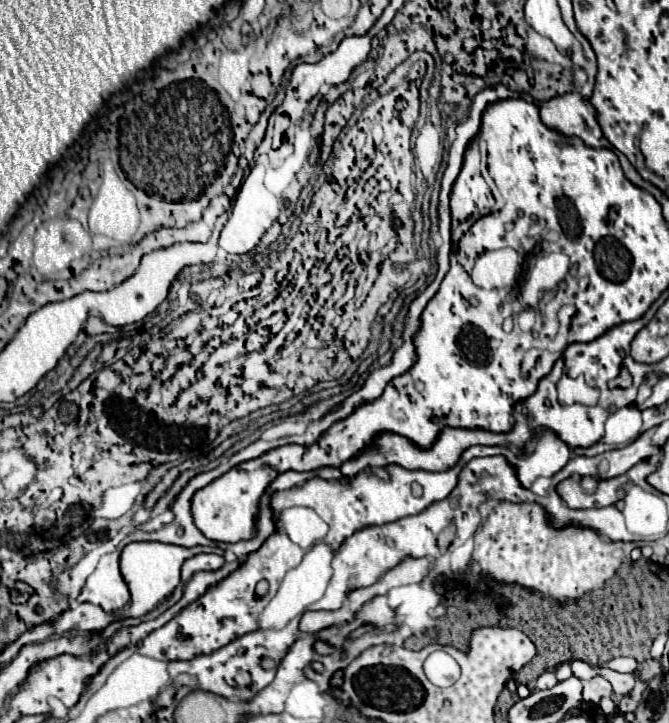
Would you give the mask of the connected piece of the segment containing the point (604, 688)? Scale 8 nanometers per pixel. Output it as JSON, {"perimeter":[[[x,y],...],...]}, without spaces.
{"perimeter":[[[595,676],[591,680],[585,682],[585,688],[583,688],[583,696],[587,702],[599,702],[603,696],[611,696],[613,690],[611,690],[611,684],[607,682],[603,676]]]}

